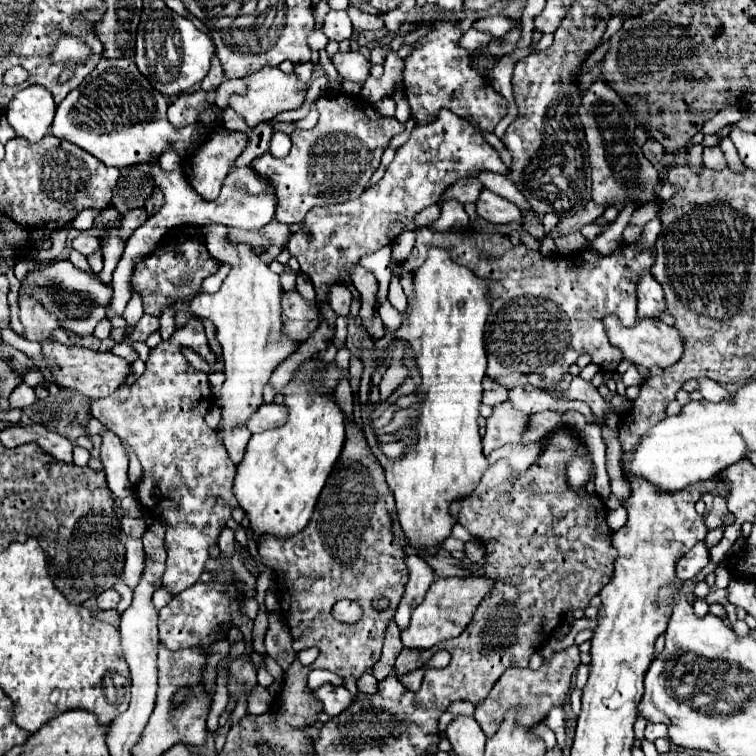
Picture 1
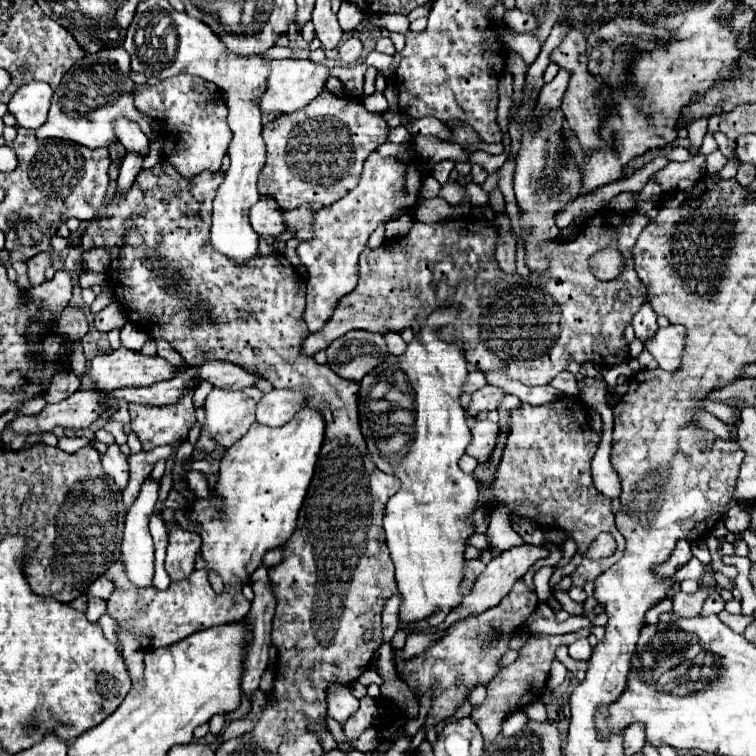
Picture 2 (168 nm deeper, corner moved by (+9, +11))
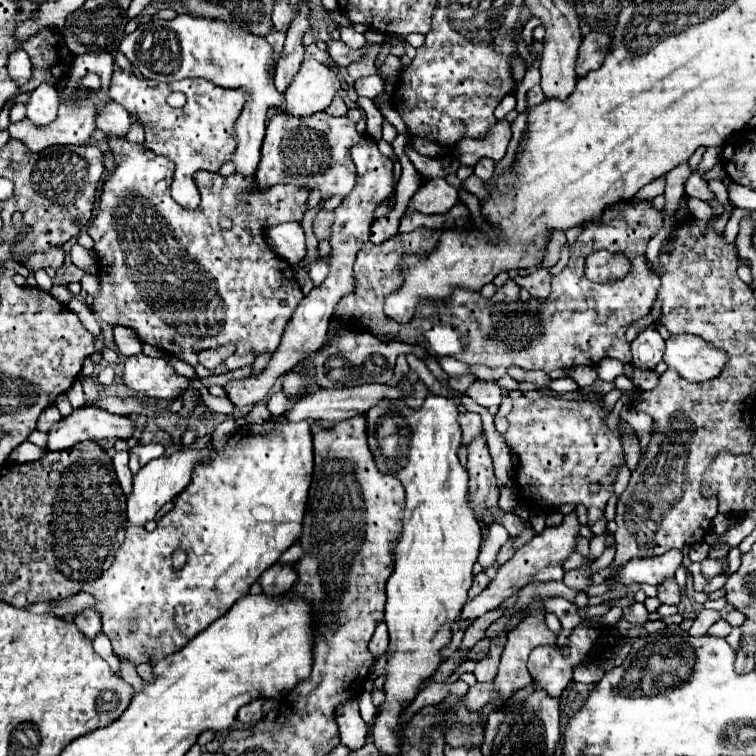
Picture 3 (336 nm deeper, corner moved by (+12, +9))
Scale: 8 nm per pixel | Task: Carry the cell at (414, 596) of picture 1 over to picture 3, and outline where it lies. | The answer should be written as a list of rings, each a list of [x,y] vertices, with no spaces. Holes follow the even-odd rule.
[[[384,620],[376,626],[376,632],[374,632],[374,636],[372,636],[372,640],[370,640],[370,650],[372,650],[372,654],[374,654],[374,658],[378,658],[380,654],[384,654],[386,652],[386,648],[388,648],[388,630],[386,630],[386,624],[384,624]]]

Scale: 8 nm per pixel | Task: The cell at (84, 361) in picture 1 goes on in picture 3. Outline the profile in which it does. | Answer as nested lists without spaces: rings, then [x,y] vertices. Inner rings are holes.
[[[146,354],[128,356],[122,368],[122,384],[136,390],[138,394],[174,400],[180,396],[180,390],[190,386],[188,378],[178,376],[164,358],[150,358]]]

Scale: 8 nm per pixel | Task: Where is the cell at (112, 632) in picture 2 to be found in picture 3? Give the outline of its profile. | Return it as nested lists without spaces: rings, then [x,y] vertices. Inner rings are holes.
[[[120,658],[120,676],[128,682],[128,684],[132,684],[134,686],[134,690],[140,690],[140,676],[136,674],[136,670],[134,670],[134,664],[130,662],[130,660],[126,660],[126,658]]]

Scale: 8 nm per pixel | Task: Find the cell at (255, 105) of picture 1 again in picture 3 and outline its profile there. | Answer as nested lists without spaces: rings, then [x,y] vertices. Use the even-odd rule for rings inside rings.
[[[304,60],[282,94],[284,104],[278,110],[292,116],[312,116],[330,106],[338,88],[340,80],[332,68],[318,60]]]

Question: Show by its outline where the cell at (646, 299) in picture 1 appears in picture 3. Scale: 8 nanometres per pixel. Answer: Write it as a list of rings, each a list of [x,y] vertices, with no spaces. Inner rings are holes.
[[[646,326],[632,342],[632,356],[634,366],[642,370],[652,370],[664,356],[664,338],[652,326]]]

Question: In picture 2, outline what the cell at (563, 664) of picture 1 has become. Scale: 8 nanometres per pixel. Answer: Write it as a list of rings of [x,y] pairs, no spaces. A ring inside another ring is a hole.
[[[577,630],[573,634],[565,634],[565,636],[547,636],[547,634],[533,634],[527,638],[525,646],[519,650],[519,656],[517,660],[507,666],[507,668],[501,668],[499,670],[499,676],[495,676],[495,680],[491,680],[491,684],[487,684],[487,698],[481,706],[475,706],[473,712],[471,712],[471,720],[479,726],[483,738],[485,738],[485,744],[491,744],[497,734],[501,732],[501,724],[503,720],[511,714],[511,712],[517,712],[521,708],[525,708],[527,704],[531,704],[533,700],[541,698],[545,686],[547,686],[547,678],[549,678],[549,668],[551,668],[551,662],[555,658],[555,650],[561,646],[561,644],[573,644],[575,640],[579,638],[587,638],[591,632],[585,632],[583,630]]]

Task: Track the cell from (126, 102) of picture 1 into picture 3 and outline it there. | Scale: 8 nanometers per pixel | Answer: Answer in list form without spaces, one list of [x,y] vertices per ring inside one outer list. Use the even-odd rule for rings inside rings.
[[[110,52],[76,56],[72,62],[72,68],[70,68],[70,76],[66,80],[66,84],[60,88],[60,110],[58,110],[56,120],[48,126],[36,126],[27,118],[20,122],[10,123],[8,126],[10,138],[22,140],[32,152],[40,152],[40,150],[44,150],[48,146],[56,146],[56,144],[86,146],[90,142],[90,136],[96,130],[98,110],[110,102],[108,88],[110,88],[112,74],[114,74],[114,56]]]

